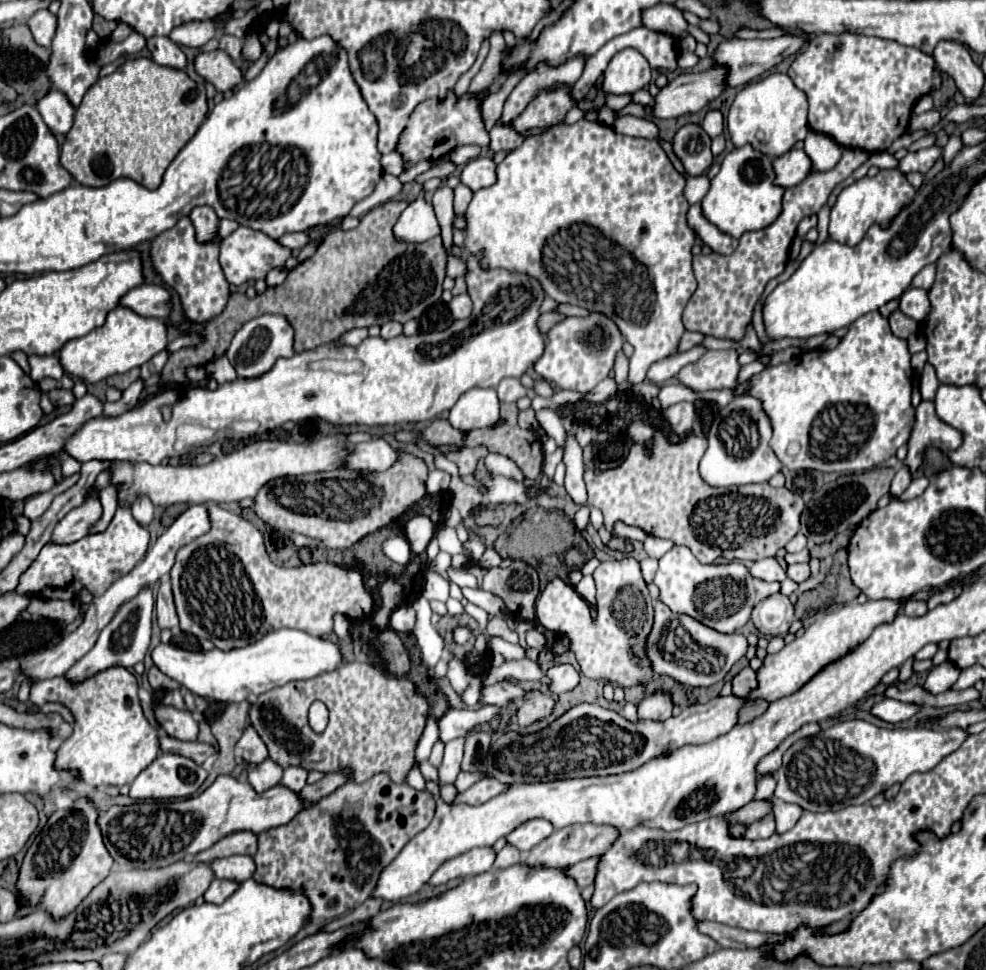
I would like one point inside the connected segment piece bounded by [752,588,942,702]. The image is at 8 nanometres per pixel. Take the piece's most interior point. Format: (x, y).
(830, 637)

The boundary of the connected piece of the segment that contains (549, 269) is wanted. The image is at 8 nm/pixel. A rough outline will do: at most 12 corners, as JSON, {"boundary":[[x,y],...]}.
{"boundary":[[600,122],[528,136],[464,250],[612,318],[630,382],[696,290],[686,178]]}

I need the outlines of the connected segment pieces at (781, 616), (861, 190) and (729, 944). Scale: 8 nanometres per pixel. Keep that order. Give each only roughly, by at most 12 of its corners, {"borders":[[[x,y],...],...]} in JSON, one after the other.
{"borders":[[[776,592],[754,606],[764,636],[784,636],[794,622],[788,596]],[[900,170],[844,188],[828,240],[856,246],[916,196]],[[718,922],[698,930],[720,948],[762,948],[782,944],[786,934],[760,934]]]}

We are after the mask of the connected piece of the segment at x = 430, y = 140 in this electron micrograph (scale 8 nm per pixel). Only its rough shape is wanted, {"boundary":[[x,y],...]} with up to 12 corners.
{"boundary":[[478,94],[414,108],[396,150],[404,170],[464,144],[488,146]]}

